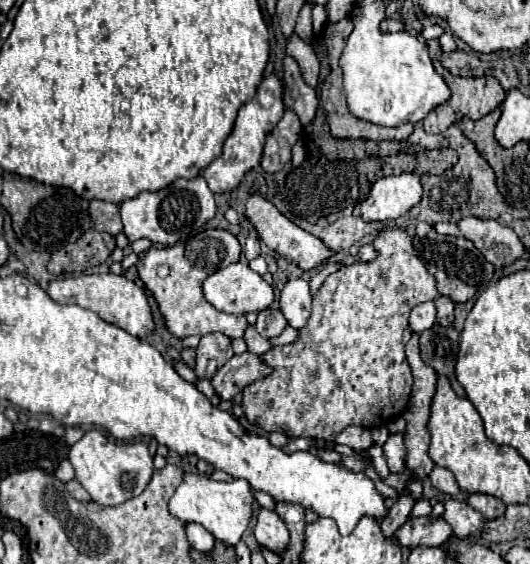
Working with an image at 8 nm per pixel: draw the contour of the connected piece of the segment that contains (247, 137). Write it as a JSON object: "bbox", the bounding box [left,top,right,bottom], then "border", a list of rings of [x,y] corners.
{"bbox":[202,74,286,194],"border":[[[270,74],[266,76],[256,90],[256,96],[246,102],[236,118],[234,130],[230,132],[230,136],[224,142],[224,152],[220,158],[216,158],[204,172],[202,176],[206,178],[208,186],[212,192],[216,194],[224,194],[224,192],[232,192],[246,176],[246,172],[254,170],[260,164],[260,156],[262,156],[262,146],[264,146],[264,138],[266,134],[278,124],[278,120],[282,118],[286,106],[282,100],[282,90],[284,90],[284,82],[276,76]]]}

